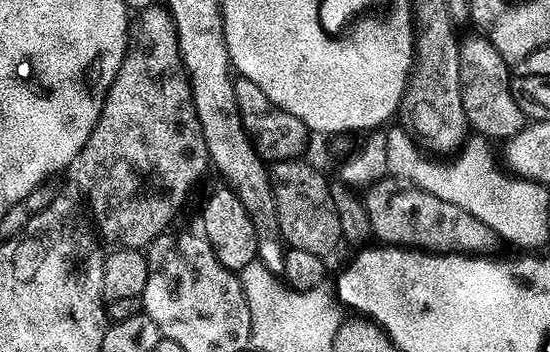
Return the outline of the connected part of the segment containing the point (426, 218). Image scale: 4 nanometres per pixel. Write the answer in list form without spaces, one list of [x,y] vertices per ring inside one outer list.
[[[378,179],[366,188],[361,200],[367,214],[366,226],[383,245],[436,253],[487,253],[497,243],[495,231],[489,225],[404,179]]]

